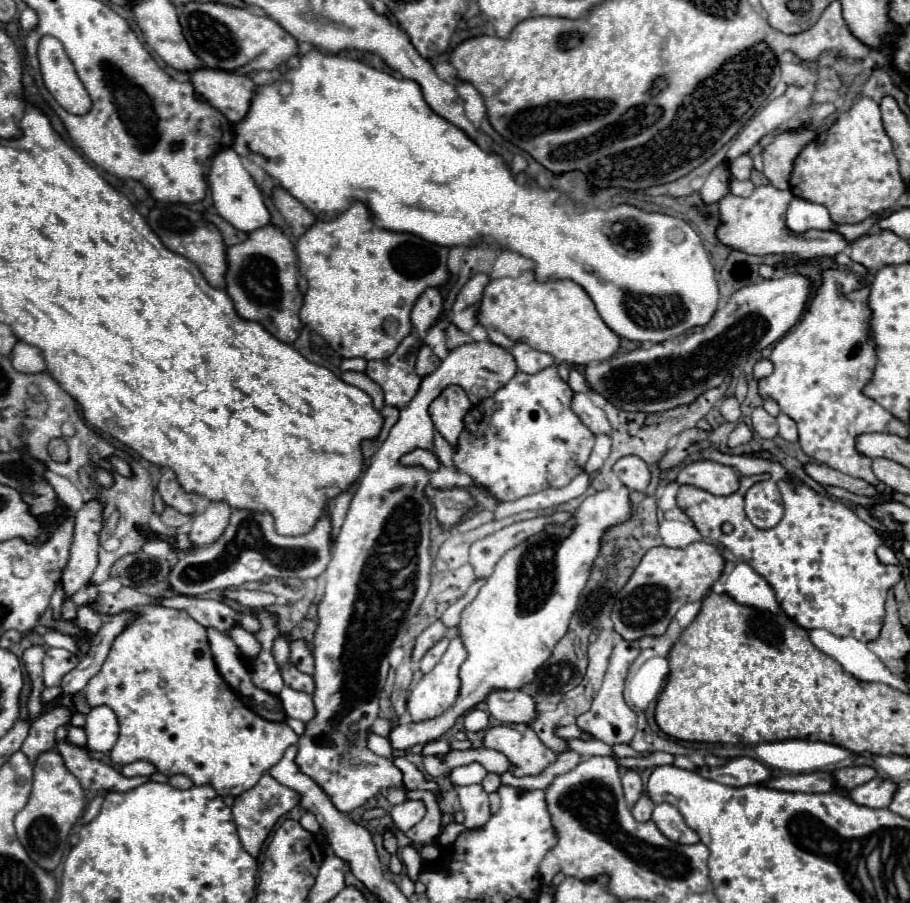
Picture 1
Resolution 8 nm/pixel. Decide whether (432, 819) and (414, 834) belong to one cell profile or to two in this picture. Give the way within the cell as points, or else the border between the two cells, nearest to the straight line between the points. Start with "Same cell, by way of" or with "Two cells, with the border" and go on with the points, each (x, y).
Same cell, by way of (426, 831)

